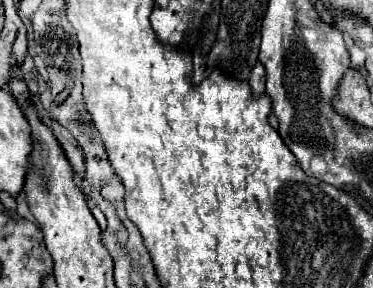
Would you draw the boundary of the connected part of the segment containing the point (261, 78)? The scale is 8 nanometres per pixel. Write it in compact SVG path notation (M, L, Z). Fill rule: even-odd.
M255 64L255 68L251 70L249 86L251 86L251 92L253 92L255 98L265 92L265 72L263 72L263 66L261 64Z

